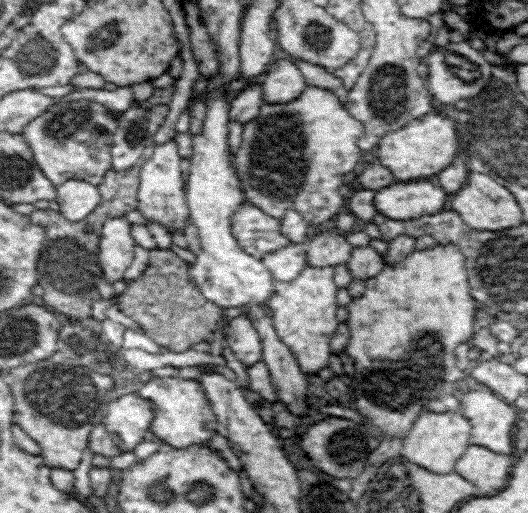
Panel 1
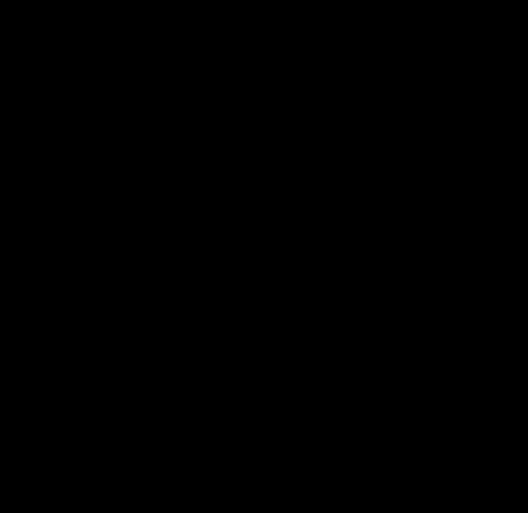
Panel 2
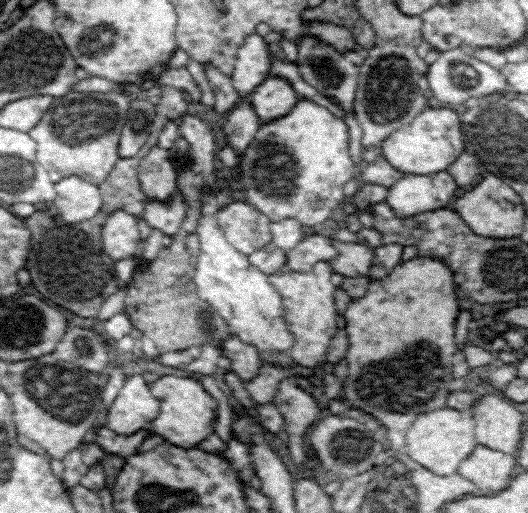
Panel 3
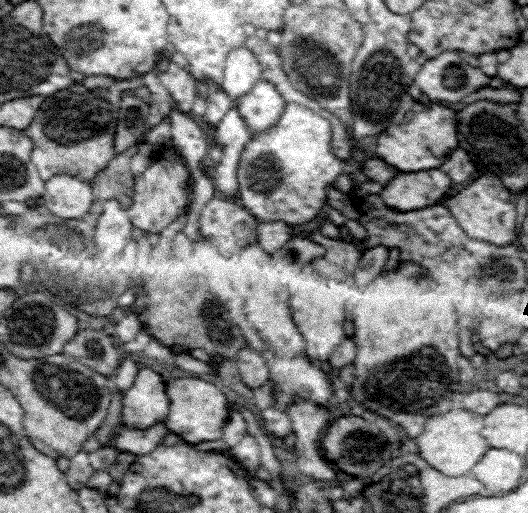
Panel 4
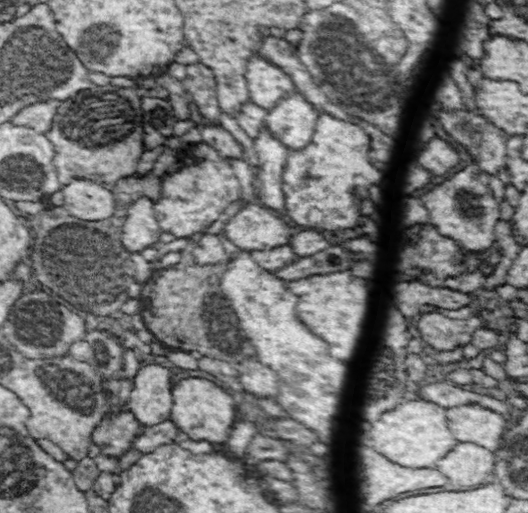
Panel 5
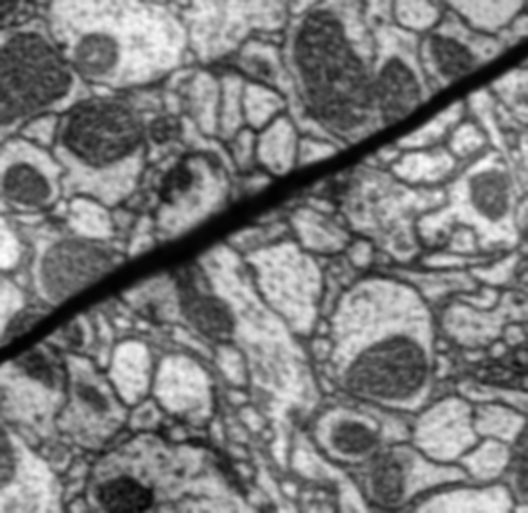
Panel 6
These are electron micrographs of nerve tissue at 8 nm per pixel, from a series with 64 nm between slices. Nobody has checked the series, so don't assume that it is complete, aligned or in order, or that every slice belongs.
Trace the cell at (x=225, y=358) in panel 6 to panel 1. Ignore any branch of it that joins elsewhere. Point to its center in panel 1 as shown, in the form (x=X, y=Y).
(x=244, y=341)

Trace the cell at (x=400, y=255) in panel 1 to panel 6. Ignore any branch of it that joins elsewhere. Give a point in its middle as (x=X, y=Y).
(x=361, y=252)

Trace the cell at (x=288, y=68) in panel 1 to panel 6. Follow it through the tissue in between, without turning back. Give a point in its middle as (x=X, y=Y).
(x=278, y=150)

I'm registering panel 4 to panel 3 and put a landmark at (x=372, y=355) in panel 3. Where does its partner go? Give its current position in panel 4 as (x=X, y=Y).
(x=381, y=356)

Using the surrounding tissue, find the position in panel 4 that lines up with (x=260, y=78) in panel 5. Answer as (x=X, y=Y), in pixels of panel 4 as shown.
(x=236, y=74)

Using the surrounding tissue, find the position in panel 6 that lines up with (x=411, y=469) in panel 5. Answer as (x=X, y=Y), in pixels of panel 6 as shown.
(x=439, y=466)

